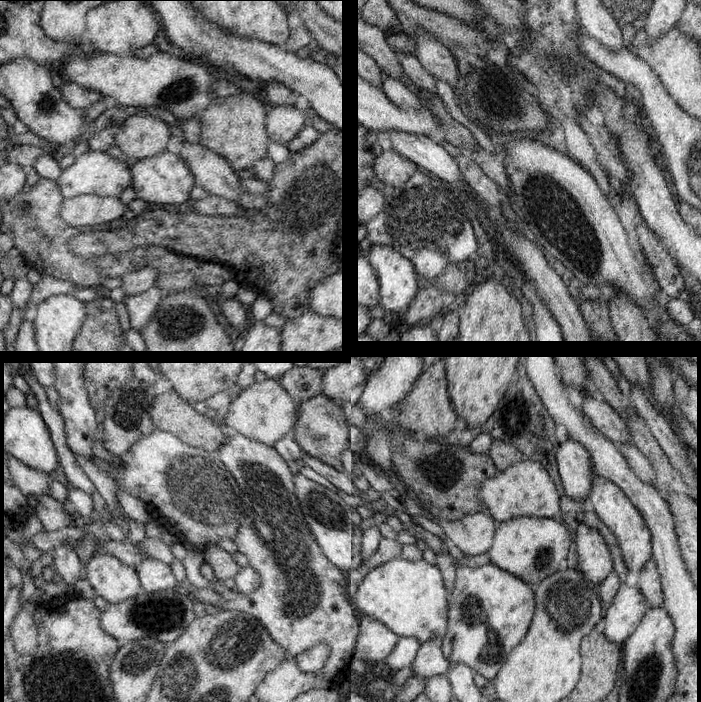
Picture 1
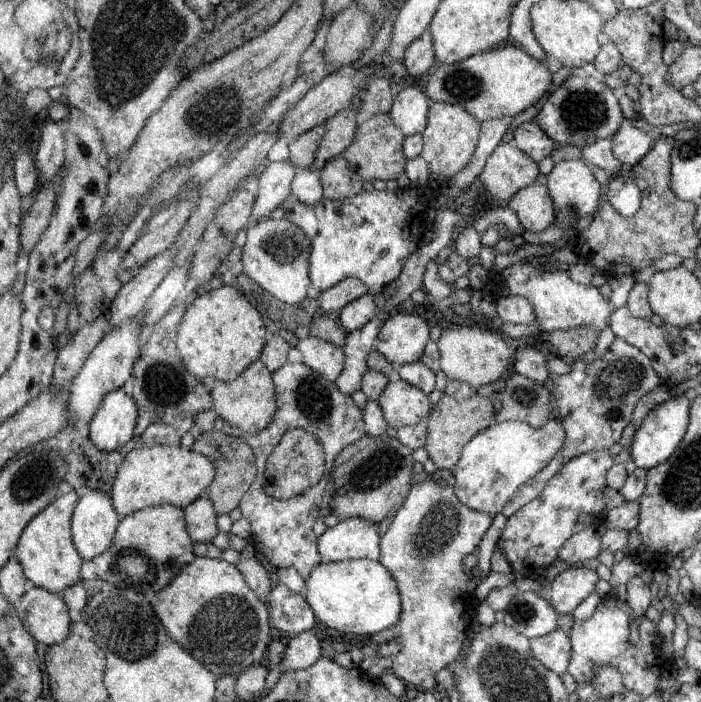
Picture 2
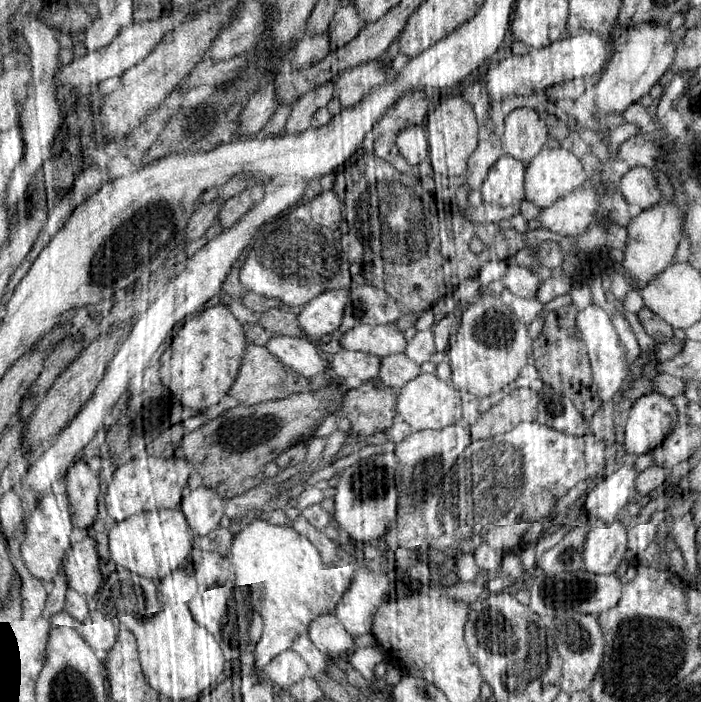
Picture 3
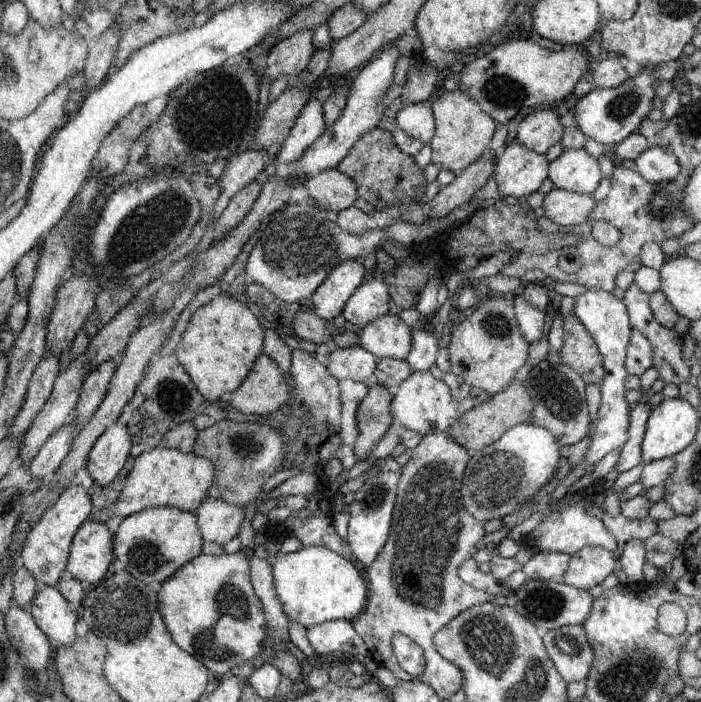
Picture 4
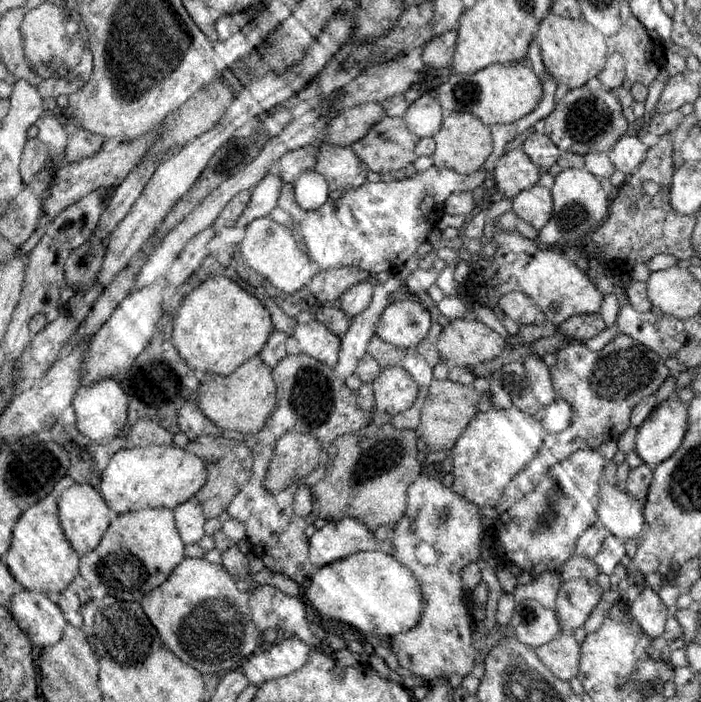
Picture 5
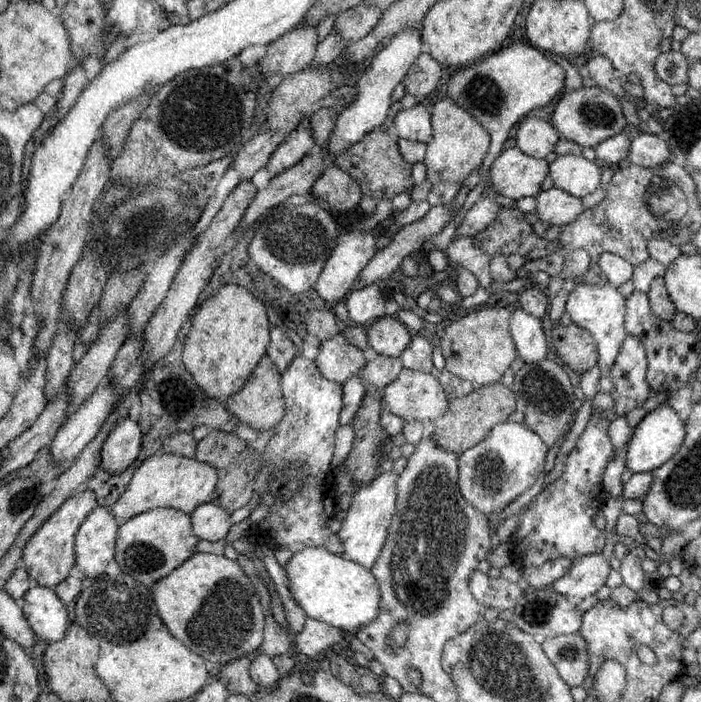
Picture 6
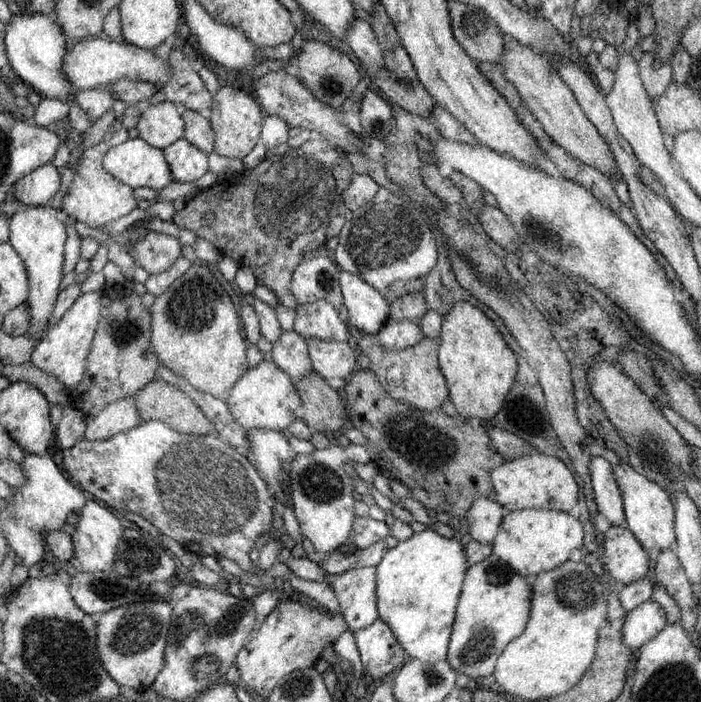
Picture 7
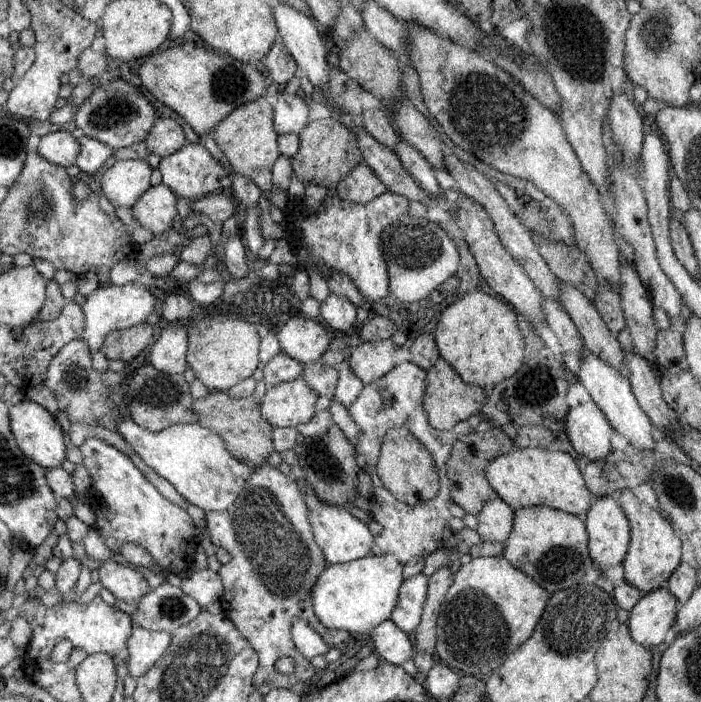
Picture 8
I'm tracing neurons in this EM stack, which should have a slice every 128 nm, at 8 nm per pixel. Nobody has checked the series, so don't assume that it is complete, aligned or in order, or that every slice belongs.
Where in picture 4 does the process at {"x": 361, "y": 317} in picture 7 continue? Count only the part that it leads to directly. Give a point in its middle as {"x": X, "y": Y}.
{"x": 329, "y": 301}

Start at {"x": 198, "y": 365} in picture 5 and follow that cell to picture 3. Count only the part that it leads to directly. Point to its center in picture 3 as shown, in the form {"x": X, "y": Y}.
{"x": 204, "y": 358}

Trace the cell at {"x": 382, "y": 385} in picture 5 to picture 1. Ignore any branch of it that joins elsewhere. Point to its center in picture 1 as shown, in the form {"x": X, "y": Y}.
{"x": 261, "y": 413}

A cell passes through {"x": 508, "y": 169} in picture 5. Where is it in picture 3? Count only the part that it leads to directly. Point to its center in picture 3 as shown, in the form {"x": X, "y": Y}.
{"x": 506, "y": 184}

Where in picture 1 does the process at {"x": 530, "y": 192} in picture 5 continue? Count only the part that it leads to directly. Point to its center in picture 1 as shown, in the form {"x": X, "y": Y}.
{"x": 81, "y": 211}

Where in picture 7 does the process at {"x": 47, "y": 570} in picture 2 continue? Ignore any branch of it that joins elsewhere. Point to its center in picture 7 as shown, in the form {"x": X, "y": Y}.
{"x": 649, "y": 514}

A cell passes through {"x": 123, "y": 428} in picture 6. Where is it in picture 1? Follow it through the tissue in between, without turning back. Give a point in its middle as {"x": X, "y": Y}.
{"x": 573, "y": 467}

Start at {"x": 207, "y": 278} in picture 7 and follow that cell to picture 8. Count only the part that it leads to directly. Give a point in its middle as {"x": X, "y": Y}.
{"x": 222, "y": 351}

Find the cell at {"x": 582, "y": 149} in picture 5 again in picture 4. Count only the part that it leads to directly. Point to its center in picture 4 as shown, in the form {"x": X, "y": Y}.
{"x": 606, "y": 115}

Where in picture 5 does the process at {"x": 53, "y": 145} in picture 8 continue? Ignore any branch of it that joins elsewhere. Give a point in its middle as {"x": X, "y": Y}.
{"x": 632, "y": 152}

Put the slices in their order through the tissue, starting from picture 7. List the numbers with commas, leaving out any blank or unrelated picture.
7, 3, 1, 4, 6, 8, 2, 5

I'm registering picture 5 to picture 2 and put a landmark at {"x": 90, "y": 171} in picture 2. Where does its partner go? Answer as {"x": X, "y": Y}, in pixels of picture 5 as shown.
{"x": 90, "y": 177}

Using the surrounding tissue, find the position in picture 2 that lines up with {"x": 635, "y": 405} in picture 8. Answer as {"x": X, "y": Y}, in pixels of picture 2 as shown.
{"x": 65, "y": 405}

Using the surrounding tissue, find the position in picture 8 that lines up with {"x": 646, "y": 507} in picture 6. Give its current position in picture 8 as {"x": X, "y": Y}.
{"x": 46, "y": 499}

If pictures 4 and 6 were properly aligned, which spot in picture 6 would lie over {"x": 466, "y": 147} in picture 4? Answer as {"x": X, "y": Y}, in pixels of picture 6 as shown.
{"x": 467, "y": 154}

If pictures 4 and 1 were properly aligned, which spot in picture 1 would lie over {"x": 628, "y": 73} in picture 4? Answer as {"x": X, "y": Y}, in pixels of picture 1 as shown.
{"x": 50, "y": 87}

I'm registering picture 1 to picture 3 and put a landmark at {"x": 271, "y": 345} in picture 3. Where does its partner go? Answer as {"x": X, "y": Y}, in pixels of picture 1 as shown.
{"x": 436, "y": 333}

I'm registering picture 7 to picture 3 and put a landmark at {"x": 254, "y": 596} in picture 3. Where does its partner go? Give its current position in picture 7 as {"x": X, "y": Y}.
{"x": 457, "y": 613}

